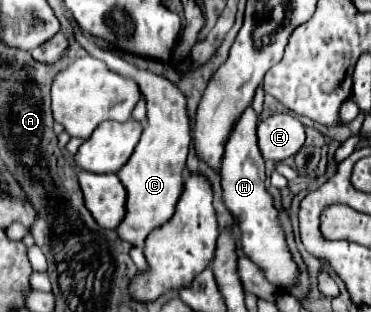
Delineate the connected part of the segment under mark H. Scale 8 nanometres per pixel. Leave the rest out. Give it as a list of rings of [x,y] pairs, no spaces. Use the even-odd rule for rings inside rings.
[[[251,106],[245,108],[245,114],[241,114],[241,120],[237,120],[233,134],[227,140],[221,164],[221,186],[225,206],[239,220],[243,252],[263,268],[267,280],[285,290],[297,280],[297,266],[289,254],[285,232],[277,220],[279,212],[273,206],[273,198],[265,190],[265,164],[257,146],[257,114]]]

